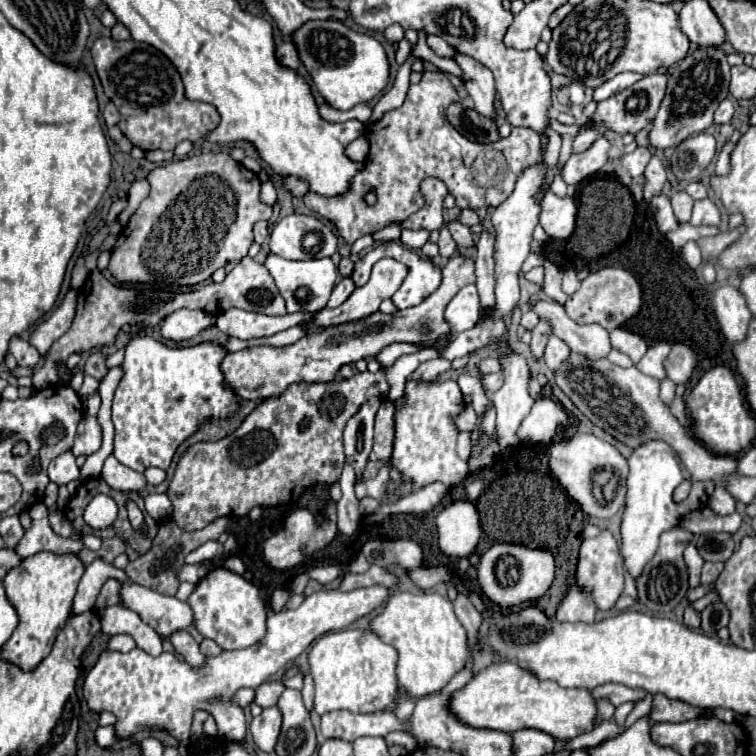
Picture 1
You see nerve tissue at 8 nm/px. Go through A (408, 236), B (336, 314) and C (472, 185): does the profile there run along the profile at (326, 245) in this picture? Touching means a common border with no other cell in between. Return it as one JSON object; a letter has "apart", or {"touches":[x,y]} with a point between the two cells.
{"A":"apart","B":"apart","C":{"touches":[328,223]}}

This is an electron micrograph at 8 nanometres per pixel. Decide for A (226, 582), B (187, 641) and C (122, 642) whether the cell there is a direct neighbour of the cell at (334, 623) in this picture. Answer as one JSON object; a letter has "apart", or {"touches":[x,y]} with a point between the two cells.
{"A":{"touches":[253,644]},"B":{"touches":[187,661]},"C":{"touches":[120,651]}}

